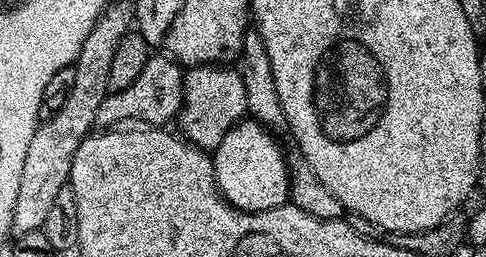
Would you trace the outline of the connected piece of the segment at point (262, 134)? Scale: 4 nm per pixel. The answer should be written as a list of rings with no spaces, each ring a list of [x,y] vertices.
[[[241,120],[222,136],[222,144],[211,155],[216,186],[220,189],[221,196],[232,206],[237,206],[246,212],[266,212],[279,206],[285,205],[289,201],[288,189],[290,180],[288,179],[288,160],[285,147],[280,147],[276,143],[277,135],[268,127],[260,125],[255,120]]]

